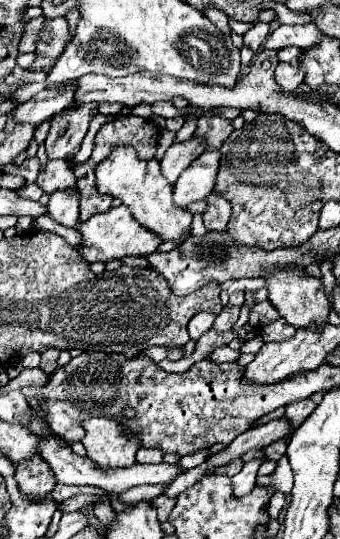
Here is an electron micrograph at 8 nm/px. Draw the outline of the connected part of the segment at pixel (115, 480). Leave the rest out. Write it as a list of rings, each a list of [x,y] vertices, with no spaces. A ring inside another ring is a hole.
[[[31,407],[29,415],[35,415],[37,419],[41,419],[45,423],[43,433],[39,435],[39,455],[49,463],[49,467],[55,473],[57,481],[63,483],[63,485],[91,485],[91,487],[99,487],[99,489],[109,491],[109,493],[125,493],[127,489],[131,489],[135,485],[165,483],[165,481],[169,481],[169,479],[173,479],[181,473],[179,465],[167,465],[167,463],[159,463],[159,465],[139,465],[139,463],[135,463],[133,467],[115,467],[115,469],[101,467],[101,465],[97,465],[95,461],[91,461],[87,457],[79,457],[79,455],[71,453],[69,447],[61,447],[61,439],[51,433],[47,417],[45,417],[47,413],[41,407]]]

